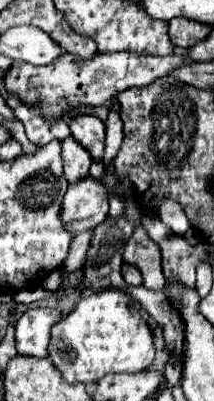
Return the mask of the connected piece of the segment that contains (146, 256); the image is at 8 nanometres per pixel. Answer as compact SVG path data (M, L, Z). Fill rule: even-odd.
M137 227L125 245L123 261L135 265L143 275L143 287L161 291L165 287L165 277L161 271L161 251L157 243L151 241L143 227Z

